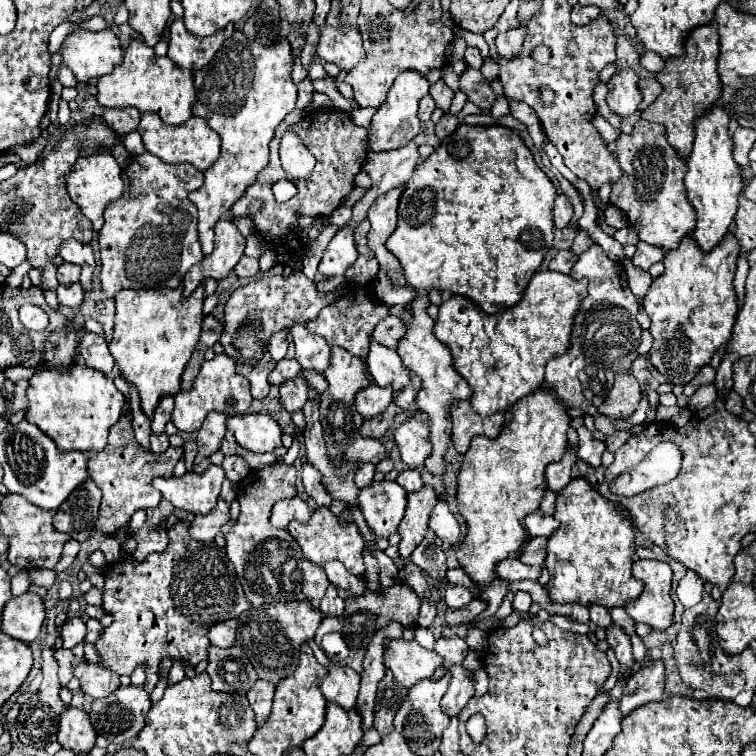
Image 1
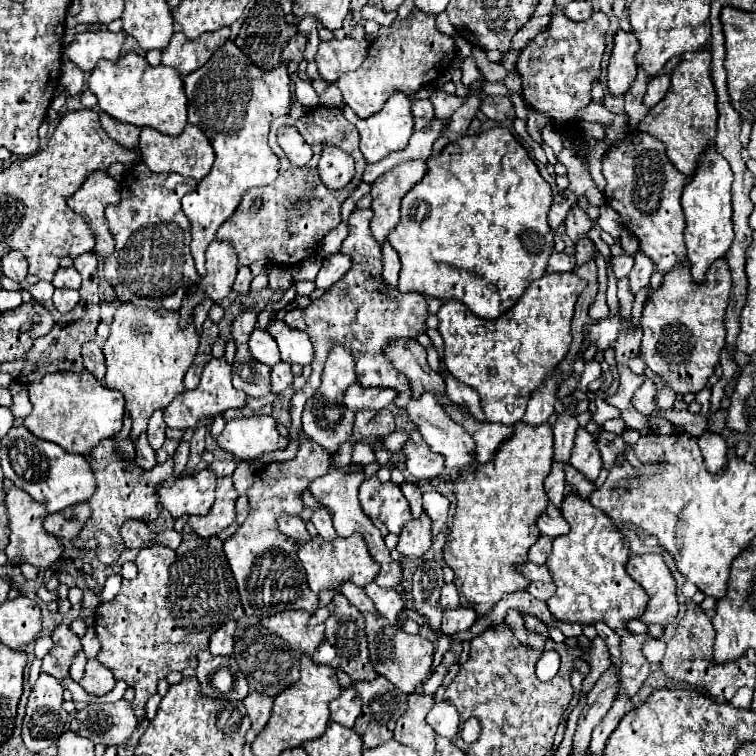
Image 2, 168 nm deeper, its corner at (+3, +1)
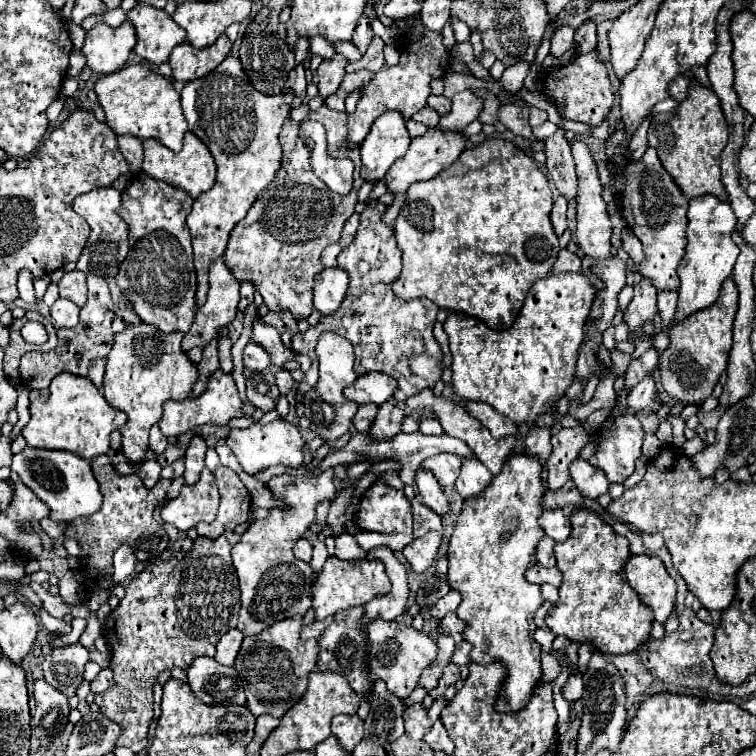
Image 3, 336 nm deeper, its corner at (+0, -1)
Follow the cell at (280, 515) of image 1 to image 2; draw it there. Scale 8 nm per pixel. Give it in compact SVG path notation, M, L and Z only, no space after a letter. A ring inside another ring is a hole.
M280 514L276 522L278 522L280 532L292 536L296 542L302 542L302 540L308 540L308 538L310 538L310 534L308 534L308 530L306 530L306 524L304 524L304 520L302 520L300 516Z

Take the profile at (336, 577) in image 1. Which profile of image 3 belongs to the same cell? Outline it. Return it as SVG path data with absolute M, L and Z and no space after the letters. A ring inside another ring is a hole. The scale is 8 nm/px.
M373 620L367 626L367 634L373 644L369 652L371 672L387 684L387 690L391 694L405 700L417 688L417 680L421 672L435 660L437 650L439 650L437 642L427 632L419 632L413 626L405 626L397 622L383 622L383 620Z

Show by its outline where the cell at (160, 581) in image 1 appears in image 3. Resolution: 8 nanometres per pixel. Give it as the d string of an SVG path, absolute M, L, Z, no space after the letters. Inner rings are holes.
M225 532L217 540L197 538L189 552L177 552L171 560L149 564L143 574L139 574L131 584L125 586L125 598L119 602L119 608L113 610L105 622L103 636L111 646L111 670L115 674L115 684L95 696L95 702L101 706L101 712L115 724L123 728L121 736L115 742L115 748L127 746L135 754L147 746L147 732L153 720L153 684L163 670L171 670L181 666L187 670L191 662L199 656L215 656L215 644L219 636L237 626L239 612L239 584L237 574L231 562L231 548L241 540L237 532Z

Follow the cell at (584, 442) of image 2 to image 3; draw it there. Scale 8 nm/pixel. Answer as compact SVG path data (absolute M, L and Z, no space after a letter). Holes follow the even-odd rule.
M577 458L575 464L571 464L571 478L575 480L575 486L581 492L581 496L591 500L597 500L601 494L607 494L609 490L607 476L603 476L603 472L593 468L587 460Z

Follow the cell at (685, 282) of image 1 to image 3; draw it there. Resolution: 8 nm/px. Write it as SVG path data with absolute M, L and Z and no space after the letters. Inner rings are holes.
M727 278L715 306L705 308L703 312L695 312L683 320L683 324L673 324L669 328L671 344L659 356L659 372L663 388L673 400L681 404L703 404L711 396L715 384L719 382L719 376L727 368L729 350L733 346L733 320L737 306L739 292L735 288L735 282Z

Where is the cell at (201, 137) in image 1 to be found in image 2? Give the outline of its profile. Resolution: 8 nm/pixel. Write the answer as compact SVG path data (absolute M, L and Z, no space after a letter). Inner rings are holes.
M186 124L184 132L178 136L168 136L152 130L150 126L142 128L140 134L140 150L142 150L142 160L146 166L154 172L176 172L182 176L190 176L196 180L202 180L212 164L214 164L214 148L208 140L208 136L196 126L196 124Z

